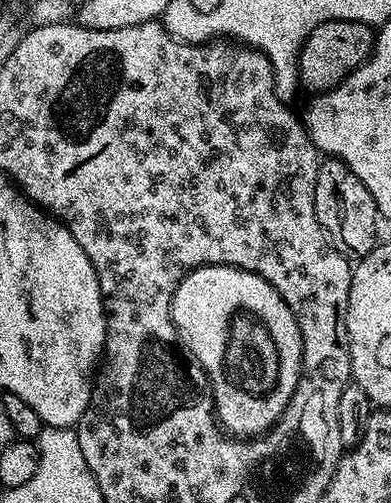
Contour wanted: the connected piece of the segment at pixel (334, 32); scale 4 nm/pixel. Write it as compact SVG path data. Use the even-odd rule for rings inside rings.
M326 20L308 34L298 55L298 78L303 89L310 94L335 88L348 74L352 74L370 57L374 48L375 29L368 24L347 20Z

